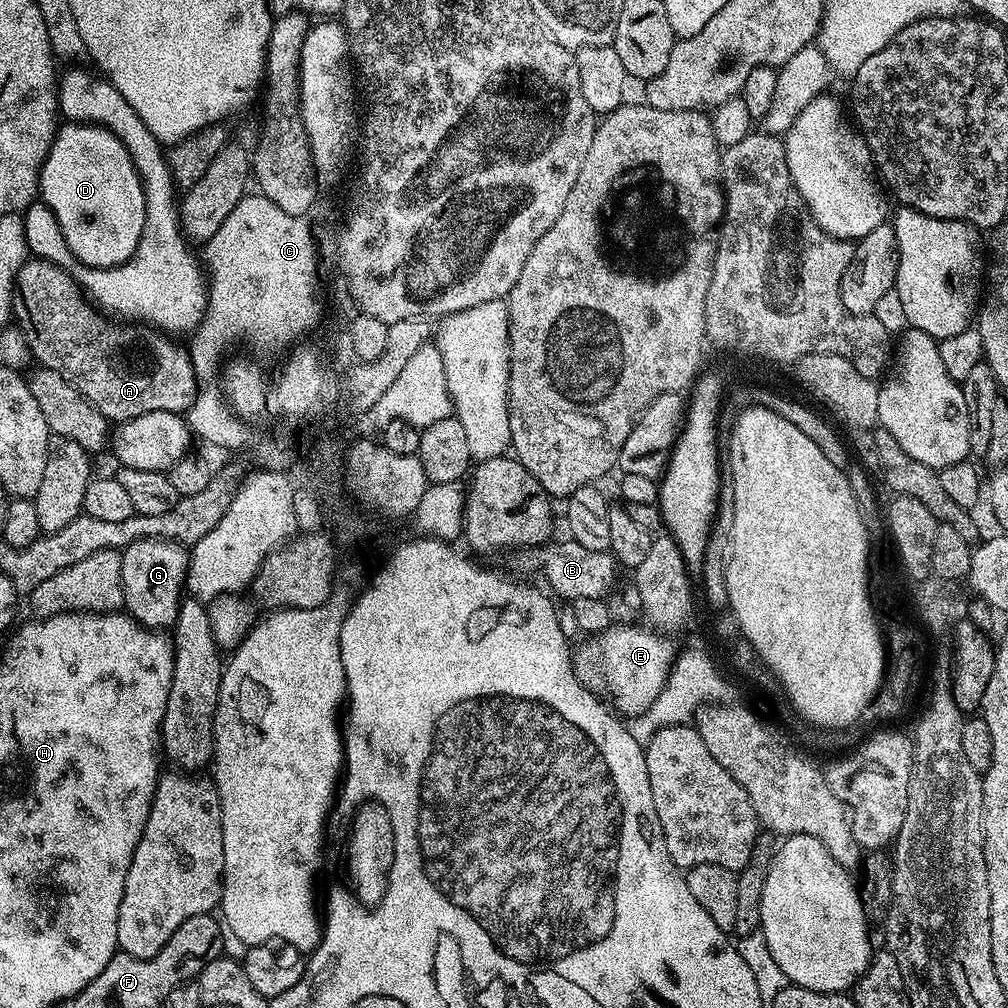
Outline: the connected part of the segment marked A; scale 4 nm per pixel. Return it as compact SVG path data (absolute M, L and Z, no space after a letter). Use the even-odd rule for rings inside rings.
M29 258L16 274L12 283L12 316L15 327L28 344L31 359L39 367L55 370L62 374L98 409L109 422L123 422L150 414L154 410L187 413L198 391L198 373L192 365L192 357L187 347L179 348L171 344L159 331L148 326L124 326L119 328L111 319L91 312L89 301L81 287L68 275L65 269L51 260Z

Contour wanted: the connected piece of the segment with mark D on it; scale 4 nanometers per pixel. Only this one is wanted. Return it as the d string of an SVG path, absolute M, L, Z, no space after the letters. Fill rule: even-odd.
M61 123L40 167L38 196L44 199L41 200L43 207L52 212L58 235L64 239L64 247L76 256L79 263L91 268L117 268L134 254L146 216L144 184L124 144L110 134L108 128L99 124Z

